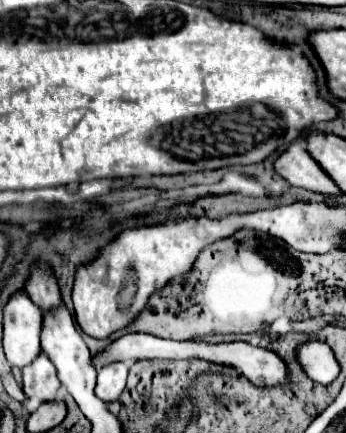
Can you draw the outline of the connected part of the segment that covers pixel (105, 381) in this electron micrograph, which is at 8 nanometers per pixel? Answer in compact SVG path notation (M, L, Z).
M112 363L108 367L98 369L98 383L96 383L96 395L102 401L116 401L124 387L128 377L128 365L126 363Z

